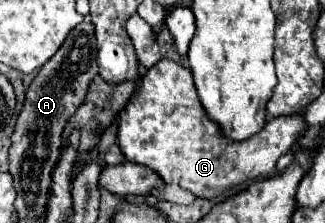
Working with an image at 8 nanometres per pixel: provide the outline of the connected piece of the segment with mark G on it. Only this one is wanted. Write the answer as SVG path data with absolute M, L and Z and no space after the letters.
M161 59L143 75L141 87L117 121L117 143L127 161L147 165L157 171L165 183L177 183L181 189L205 199L215 199L239 183L273 173L277 159L295 151L299 147L299 135L309 129L303 113L273 117L257 135L247 141L233 141L225 137L221 127L205 113L195 91L191 69L169 59Z

